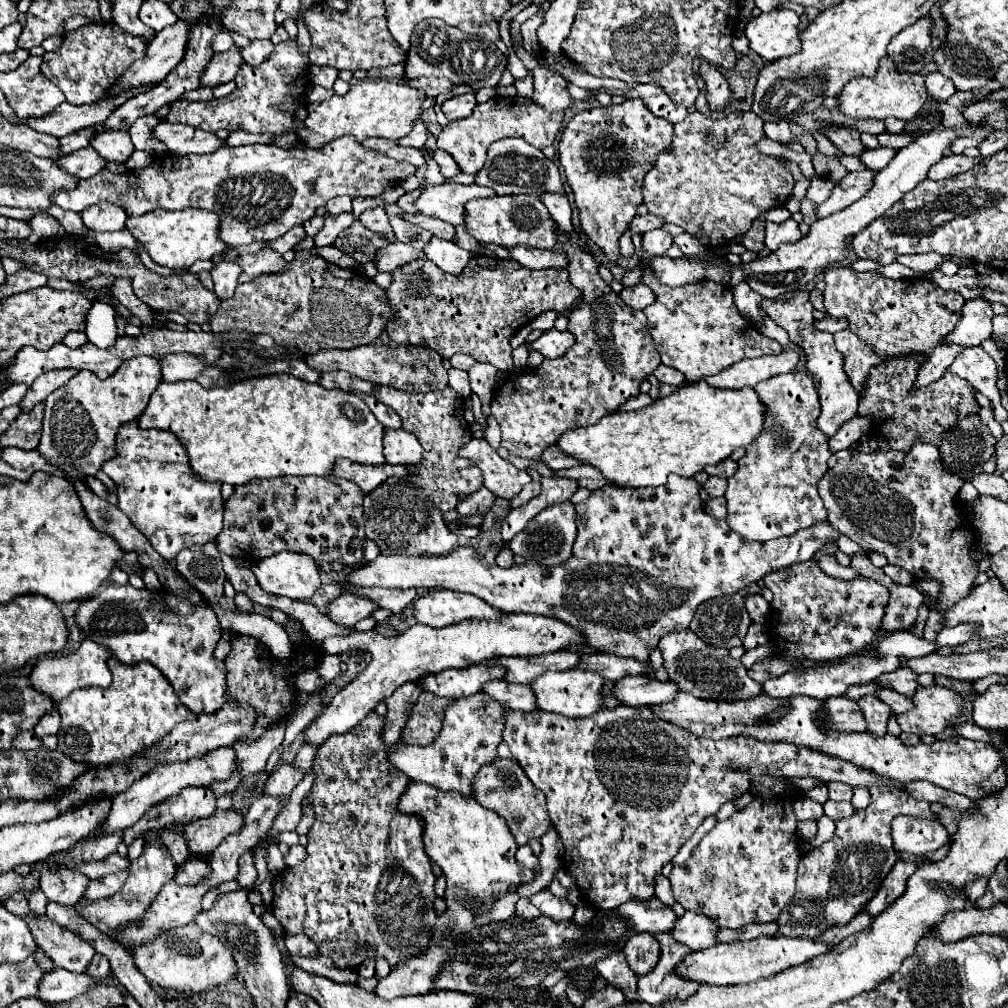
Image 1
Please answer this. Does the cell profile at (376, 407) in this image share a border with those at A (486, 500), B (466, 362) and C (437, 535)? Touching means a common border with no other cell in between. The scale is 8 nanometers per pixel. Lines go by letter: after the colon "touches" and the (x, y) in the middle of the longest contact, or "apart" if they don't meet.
A: apart
B: apart
C: touches (389, 407)

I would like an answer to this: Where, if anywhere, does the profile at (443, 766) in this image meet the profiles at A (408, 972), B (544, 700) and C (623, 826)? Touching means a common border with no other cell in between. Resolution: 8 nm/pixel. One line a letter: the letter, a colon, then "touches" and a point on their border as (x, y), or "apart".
A: touches (439, 788)
B: apart
C: touches (503, 725)

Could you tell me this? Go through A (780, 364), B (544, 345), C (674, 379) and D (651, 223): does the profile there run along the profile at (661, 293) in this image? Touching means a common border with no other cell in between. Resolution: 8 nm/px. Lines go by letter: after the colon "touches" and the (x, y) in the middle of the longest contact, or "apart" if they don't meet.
A: touches (741, 360)
B: apart
C: touches (674, 368)
D: apart

